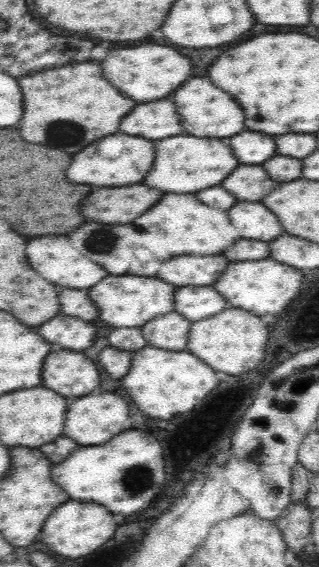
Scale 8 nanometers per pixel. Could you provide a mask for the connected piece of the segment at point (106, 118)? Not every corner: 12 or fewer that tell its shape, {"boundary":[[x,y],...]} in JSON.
{"boundary":[[94,62],[17,80],[30,144],[76,154],[136,106]]}

